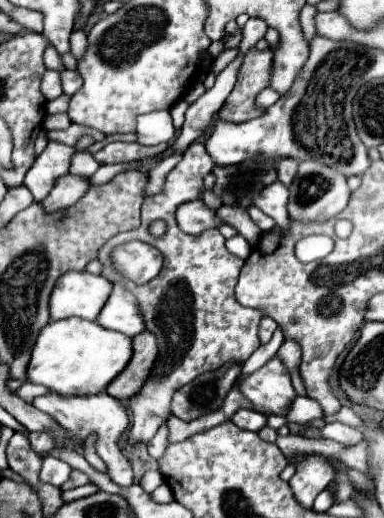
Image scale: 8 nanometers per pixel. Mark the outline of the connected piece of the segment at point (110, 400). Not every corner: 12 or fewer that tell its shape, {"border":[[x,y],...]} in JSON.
{"border":[[106,391],[88,397],[48,393],[34,407],[84,451],[88,435],[110,479],[128,489],[130,463],[116,445],[128,411]]}

